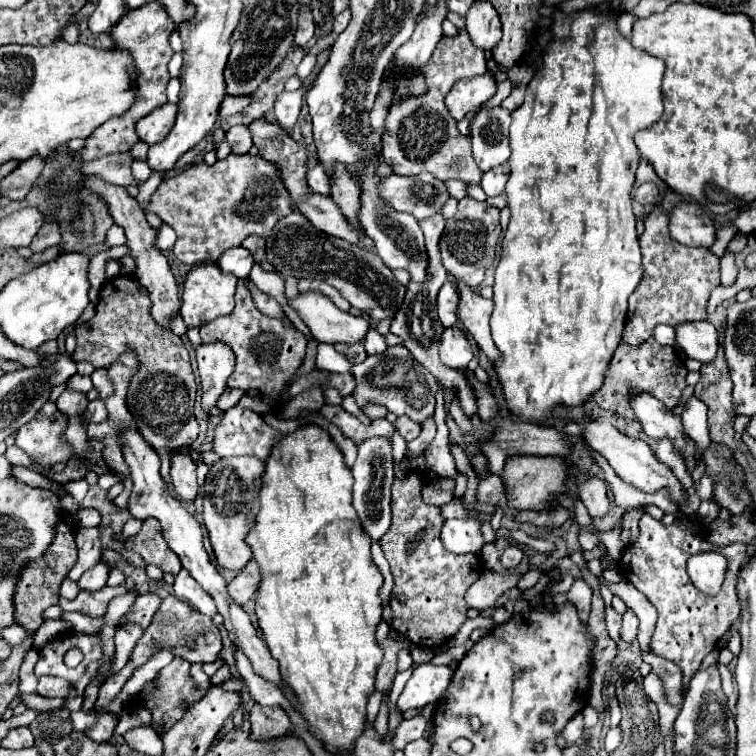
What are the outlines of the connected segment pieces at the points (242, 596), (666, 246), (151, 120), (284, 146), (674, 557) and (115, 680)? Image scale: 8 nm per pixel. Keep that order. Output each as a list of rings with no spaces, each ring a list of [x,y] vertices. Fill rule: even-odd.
[[[248,562],[246,568],[228,584],[228,594],[236,604],[244,606],[258,590],[258,582],[260,582],[260,570],[254,562]]]
[[[656,206],[644,220],[644,234],[640,236],[644,276],[630,296],[628,322],[622,340],[630,346],[646,342],[658,324],[676,326],[688,320],[706,320],[706,302],[710,292],[720,286],[720,256],[708,248],[688,248],[672,240],[668,234],[668,214]]]
[[[164,104],[136,124],[136,134],[148,146],[158,144],[172,130],[176,118],[176,104]]]
[[[264,118],[252,120],[248,128],[260,156],[276,166],[282,184],[290,192],[290,198],[296,200],[304,194],[310,194],[308,186],[304,186],[304,174],[308,170],[306,146],[294,142],[288,132]]]
[[[650,514],[640,518],[640,536],[628,546],[618,562],[622,576],[632,582],[658,610],[658,624],[650,640],[650,650],[666,660],[672,660],[684,672],[684,686],[690,682],[692,674],[698,670],[704,656],[708,656],[732,622],[740,616],[740,600],[736,594],[738,574],[746,558],[744,544],[730,544],[726,548],[716,548],[710,542],[702,540],[694,530],[682,530],[680,526],[662,526]],[[698,552],[720,552],[728,558],[726,580],[718,594],[706,596],[692,584],[686,562]]]
[[[168,596],[162,600],[152,624],[144,630],[144,636],[138,640],[130,662],[126,664],[126,668],[122,668],[120,674],[110,676],[102,686],[100,686],[100,694],[96,700],[96,708],[104,708],[104,704],[108,704],[124,686],[124,682],[132,676],[132,672],[142,666],[146,660],[150,660],[152,654],[156,654],[162,648],[172,648],[174,656],[186,658],[188,662],[216,662],[220,658],[222,652],[222,642],[220,642],[220,630],[216,628],[216,624],[212,622],[210,616],[200,614],[198,610],[190,608],[190,604],[178,600],[176,596]],[[196,640],[196,642],[194,642]],[[194,644],[194,646],[192,646]]]

